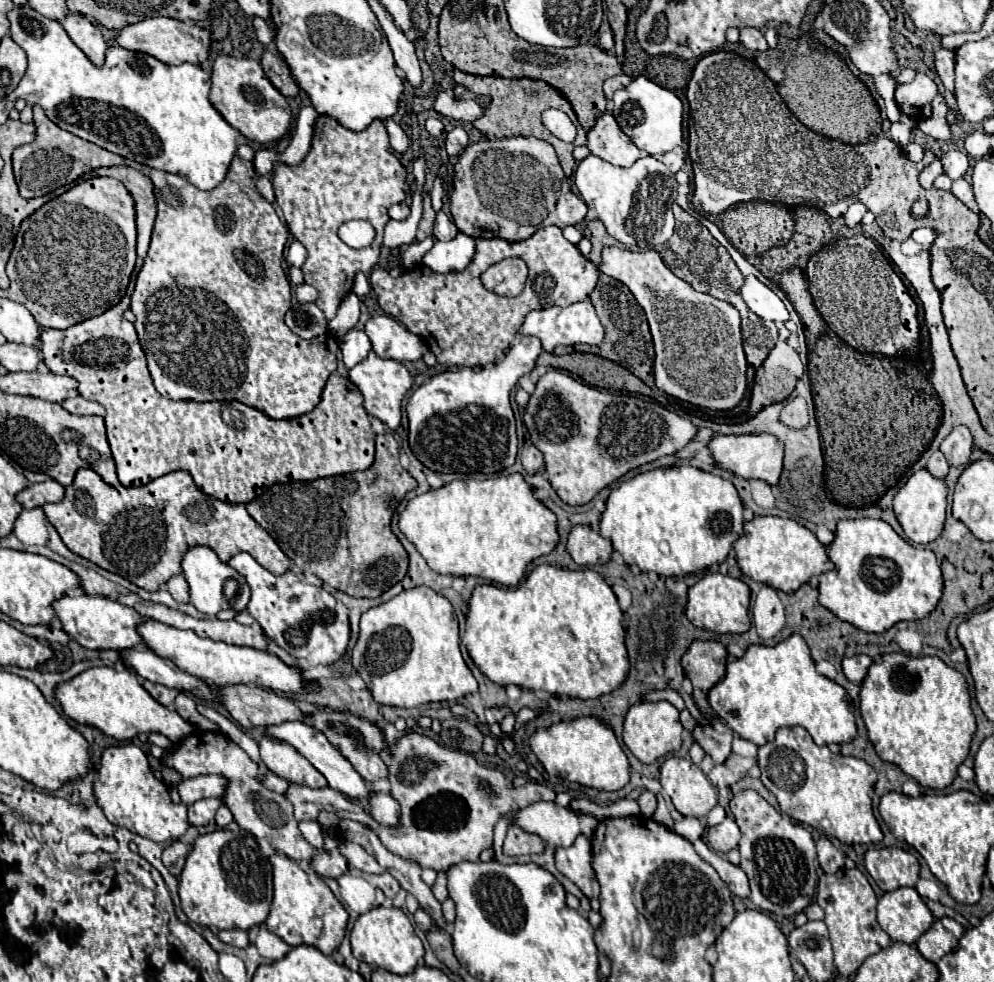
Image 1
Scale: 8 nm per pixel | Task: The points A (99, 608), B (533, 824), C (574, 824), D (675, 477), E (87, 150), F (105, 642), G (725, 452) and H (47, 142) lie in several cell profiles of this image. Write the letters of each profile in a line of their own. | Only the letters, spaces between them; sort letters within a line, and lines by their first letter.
A F
B C
D
E H
G

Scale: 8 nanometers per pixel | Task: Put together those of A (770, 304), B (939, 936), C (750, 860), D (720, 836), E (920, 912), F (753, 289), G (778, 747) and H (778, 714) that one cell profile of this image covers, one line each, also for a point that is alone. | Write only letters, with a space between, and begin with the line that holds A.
A F
B
C
D
E
G
H

